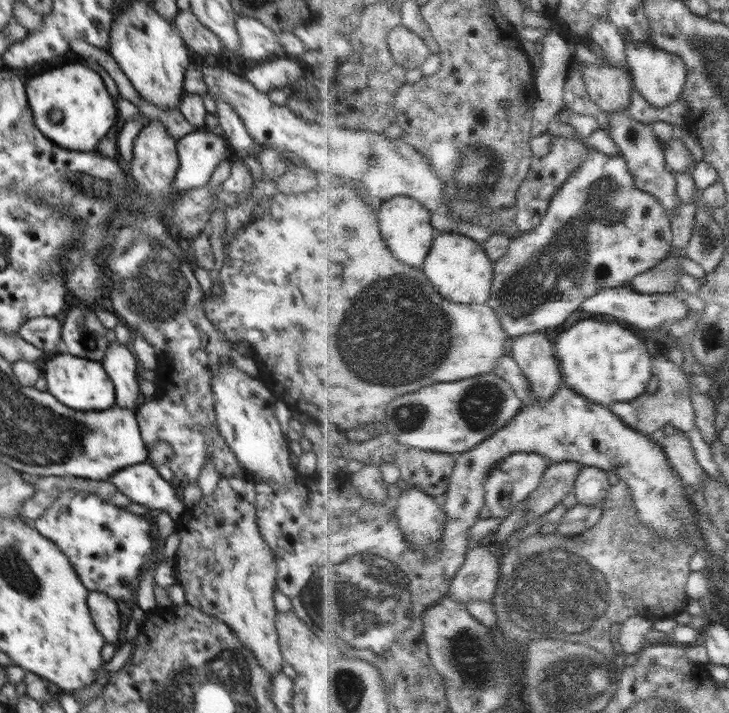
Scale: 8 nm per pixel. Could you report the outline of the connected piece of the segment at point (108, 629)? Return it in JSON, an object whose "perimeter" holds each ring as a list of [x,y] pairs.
{"perimeter":[[[89,591],[87,605],[96,625],[106,643],[118,640],[122,630],[122,618],[116,599],[98,591]]]}

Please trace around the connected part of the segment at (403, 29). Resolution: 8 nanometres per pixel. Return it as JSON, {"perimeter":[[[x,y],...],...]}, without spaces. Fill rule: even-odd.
{"perimeter":[[[404,24],[392,30],[389,45],[395,59],[408,70],[422,68],[433,53],[425,38],[412,32]]]}

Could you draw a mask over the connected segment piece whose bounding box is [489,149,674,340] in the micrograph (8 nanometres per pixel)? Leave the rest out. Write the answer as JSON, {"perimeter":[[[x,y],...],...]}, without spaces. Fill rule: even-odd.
{"perimeter":[[[591,149],[590,160],[575,172],[554,197],[542,225],[511,240],[508,254],[495,264],[493,296],[489,303],[498,311],[511,340],[564,324],[585,302],[606,288],[629,286],[643,273],[666,262],[674,250],[672,218],[657,196],[637,186],[625,155],[608,156]]]}

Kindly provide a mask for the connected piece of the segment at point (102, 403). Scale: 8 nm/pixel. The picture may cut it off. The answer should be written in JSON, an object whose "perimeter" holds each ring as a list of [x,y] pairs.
{"perimeter":[[[60,352],[46,362],[48,392],[54,394],[62,404],[84,411],[101,411],[116,404],[115,386],[104,370],[101,361],[80,358],[67,352]]]}

